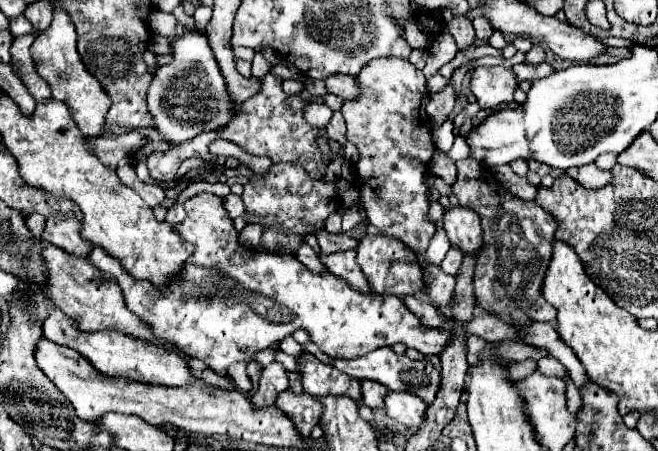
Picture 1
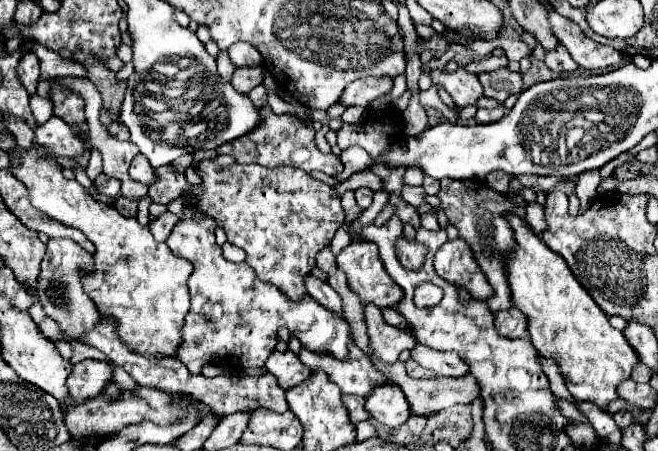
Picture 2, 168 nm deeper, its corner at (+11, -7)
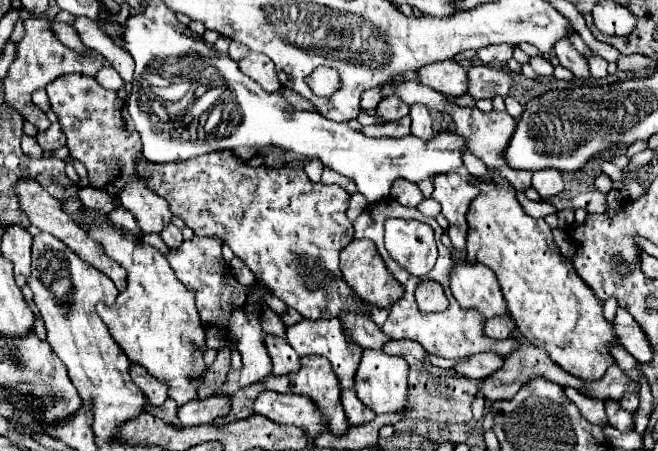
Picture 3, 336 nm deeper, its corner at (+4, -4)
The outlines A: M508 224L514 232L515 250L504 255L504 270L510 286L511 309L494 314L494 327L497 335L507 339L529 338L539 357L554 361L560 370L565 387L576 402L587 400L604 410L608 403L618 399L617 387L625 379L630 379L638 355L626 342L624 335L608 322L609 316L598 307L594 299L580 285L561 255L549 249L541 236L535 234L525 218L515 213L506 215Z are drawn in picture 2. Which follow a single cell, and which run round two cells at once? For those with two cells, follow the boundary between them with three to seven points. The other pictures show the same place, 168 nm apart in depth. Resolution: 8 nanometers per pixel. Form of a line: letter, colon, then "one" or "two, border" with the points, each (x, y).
A: two, border (513, 307), (525, 316), (528, 336)

